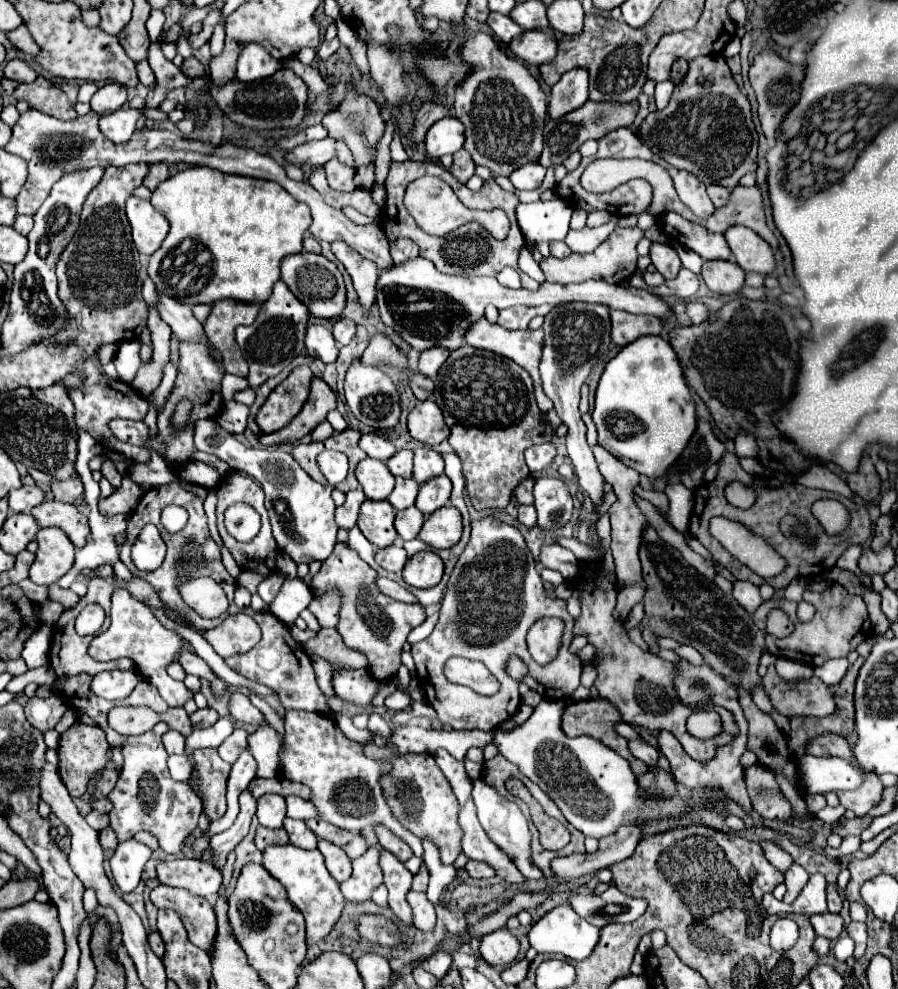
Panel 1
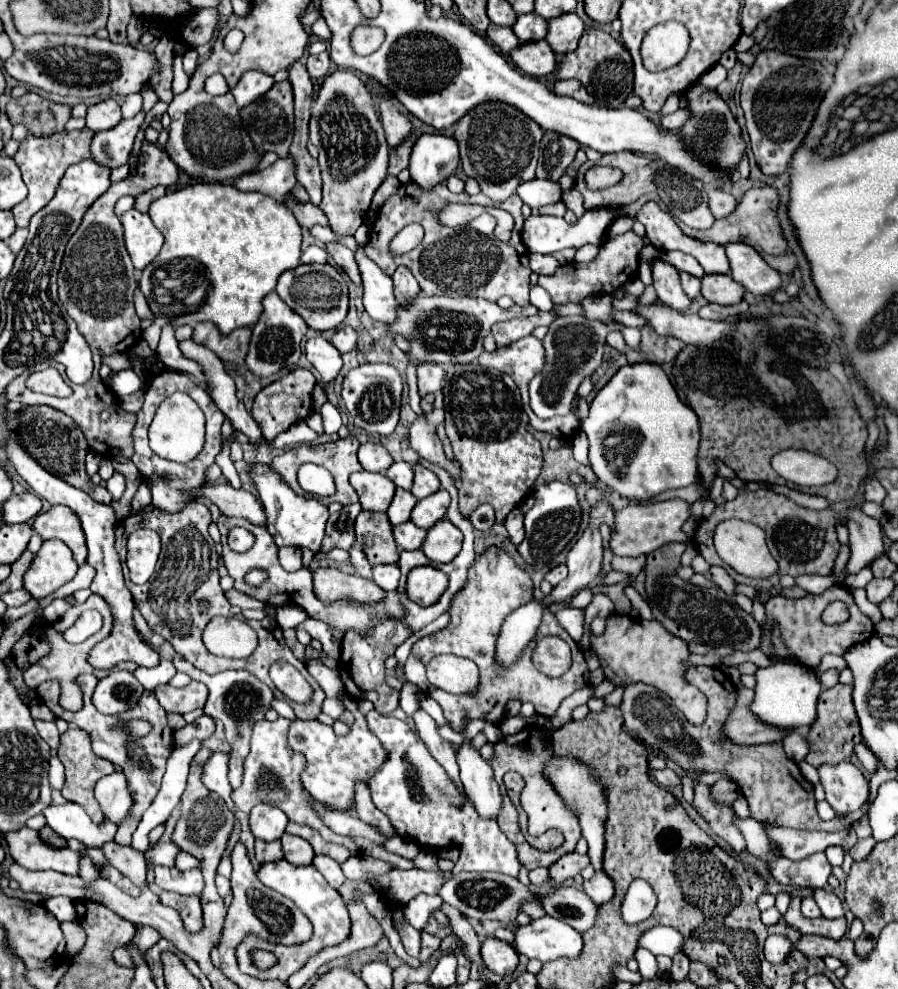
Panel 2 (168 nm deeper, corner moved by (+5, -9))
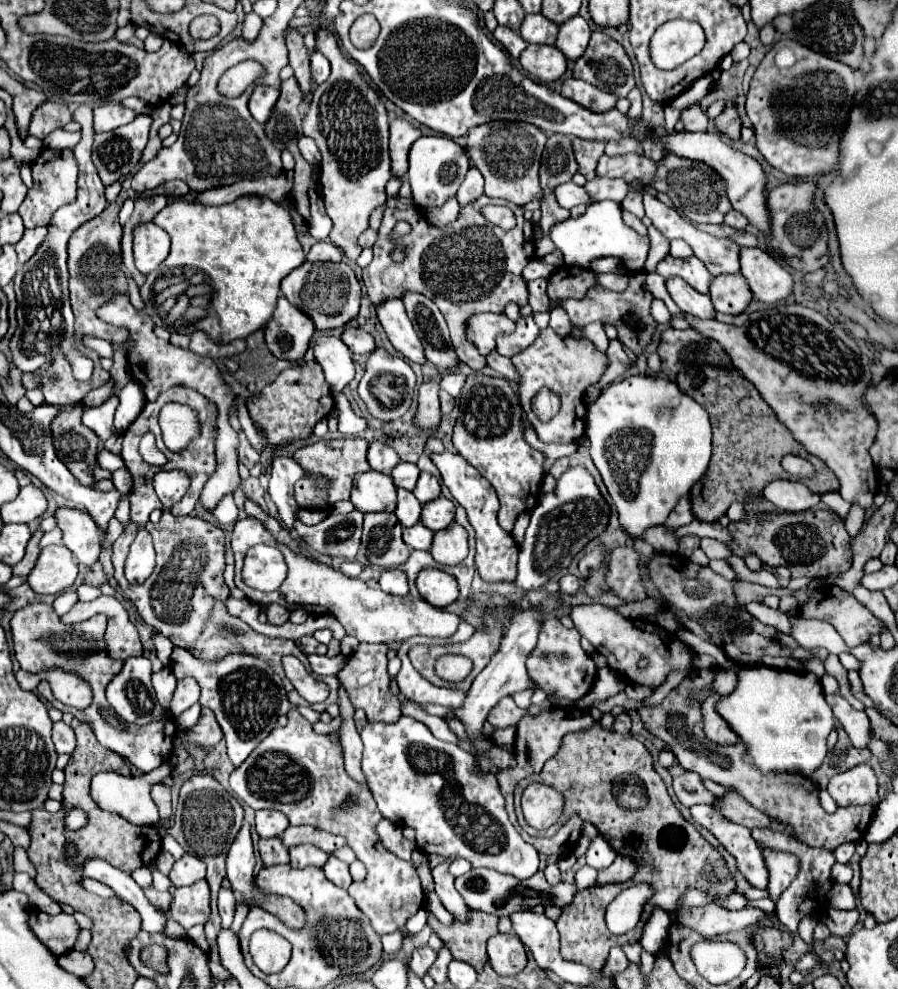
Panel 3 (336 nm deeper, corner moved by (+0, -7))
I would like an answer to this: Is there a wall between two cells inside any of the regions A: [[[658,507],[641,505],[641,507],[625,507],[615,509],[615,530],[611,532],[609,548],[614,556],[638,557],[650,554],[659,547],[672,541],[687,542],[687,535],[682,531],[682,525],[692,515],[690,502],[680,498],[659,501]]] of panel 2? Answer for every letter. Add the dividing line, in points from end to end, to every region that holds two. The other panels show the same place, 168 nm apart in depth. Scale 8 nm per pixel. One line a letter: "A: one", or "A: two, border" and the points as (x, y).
A: one

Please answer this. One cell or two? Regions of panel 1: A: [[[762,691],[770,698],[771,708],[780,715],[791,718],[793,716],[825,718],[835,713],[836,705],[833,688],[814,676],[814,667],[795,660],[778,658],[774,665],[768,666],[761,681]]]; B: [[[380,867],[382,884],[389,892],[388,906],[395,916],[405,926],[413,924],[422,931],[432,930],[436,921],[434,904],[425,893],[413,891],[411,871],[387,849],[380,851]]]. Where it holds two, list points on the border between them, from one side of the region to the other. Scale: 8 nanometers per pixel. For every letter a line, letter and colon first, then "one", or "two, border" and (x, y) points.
A: two, border (774, 664), (777, 674), (783, 679), (800, 680), (813, 675)
B: two, border (411, 888), (405, 895), (405, 900), (411, 911), (412, 923)

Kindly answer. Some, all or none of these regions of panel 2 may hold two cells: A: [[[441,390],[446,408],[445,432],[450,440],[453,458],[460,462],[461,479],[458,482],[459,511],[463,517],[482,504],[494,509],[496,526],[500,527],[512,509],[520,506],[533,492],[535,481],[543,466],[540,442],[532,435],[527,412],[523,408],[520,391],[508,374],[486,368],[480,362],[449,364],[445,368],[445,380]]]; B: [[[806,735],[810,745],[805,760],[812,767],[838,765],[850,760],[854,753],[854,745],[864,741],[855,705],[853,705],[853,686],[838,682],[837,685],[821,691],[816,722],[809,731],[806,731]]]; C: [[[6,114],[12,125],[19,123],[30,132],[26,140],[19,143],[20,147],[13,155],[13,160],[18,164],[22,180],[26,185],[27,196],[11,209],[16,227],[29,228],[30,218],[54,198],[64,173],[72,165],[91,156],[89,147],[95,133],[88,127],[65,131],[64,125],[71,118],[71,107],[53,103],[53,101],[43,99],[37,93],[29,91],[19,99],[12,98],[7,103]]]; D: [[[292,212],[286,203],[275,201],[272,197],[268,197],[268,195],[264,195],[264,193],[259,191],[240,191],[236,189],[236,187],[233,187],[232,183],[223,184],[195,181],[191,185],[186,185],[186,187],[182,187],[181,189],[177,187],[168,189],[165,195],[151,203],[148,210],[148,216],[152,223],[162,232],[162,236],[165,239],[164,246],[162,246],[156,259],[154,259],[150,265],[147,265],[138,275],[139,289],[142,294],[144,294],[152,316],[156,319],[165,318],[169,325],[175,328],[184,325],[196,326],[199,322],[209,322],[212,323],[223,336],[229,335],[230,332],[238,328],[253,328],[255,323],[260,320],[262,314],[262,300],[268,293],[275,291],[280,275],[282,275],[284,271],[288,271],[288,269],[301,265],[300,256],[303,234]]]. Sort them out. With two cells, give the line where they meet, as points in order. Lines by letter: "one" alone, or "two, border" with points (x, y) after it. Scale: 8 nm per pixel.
A: one
B: one
C: two, border (63, 130), (53, 132), (47, 136), (30, 134)
D: one

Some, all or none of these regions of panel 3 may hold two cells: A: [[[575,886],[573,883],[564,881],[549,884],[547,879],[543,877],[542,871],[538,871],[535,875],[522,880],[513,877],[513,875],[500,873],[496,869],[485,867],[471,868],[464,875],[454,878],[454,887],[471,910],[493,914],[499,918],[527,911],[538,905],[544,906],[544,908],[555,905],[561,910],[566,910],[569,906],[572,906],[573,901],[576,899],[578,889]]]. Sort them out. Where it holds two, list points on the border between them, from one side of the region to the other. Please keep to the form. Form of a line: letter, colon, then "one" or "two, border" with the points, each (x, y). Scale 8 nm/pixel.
A: one

